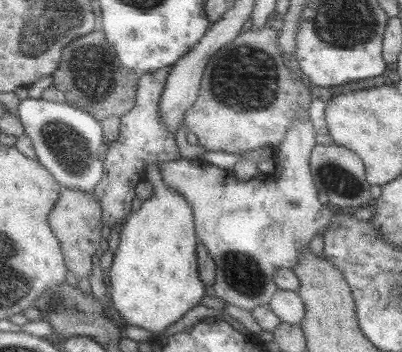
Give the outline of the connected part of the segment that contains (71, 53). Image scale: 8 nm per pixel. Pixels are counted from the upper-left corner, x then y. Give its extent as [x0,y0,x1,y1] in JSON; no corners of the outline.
[51,28,140,144]

